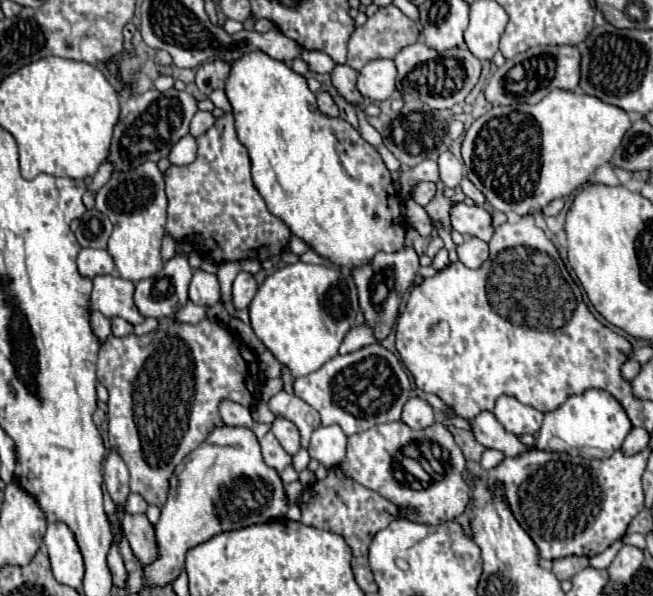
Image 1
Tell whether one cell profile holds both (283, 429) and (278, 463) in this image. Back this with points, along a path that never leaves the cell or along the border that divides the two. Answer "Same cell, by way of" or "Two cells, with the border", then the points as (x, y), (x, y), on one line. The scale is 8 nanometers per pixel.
Two cells, with the border (271, 431), (282, 445), (282, 448), (292, 457)

